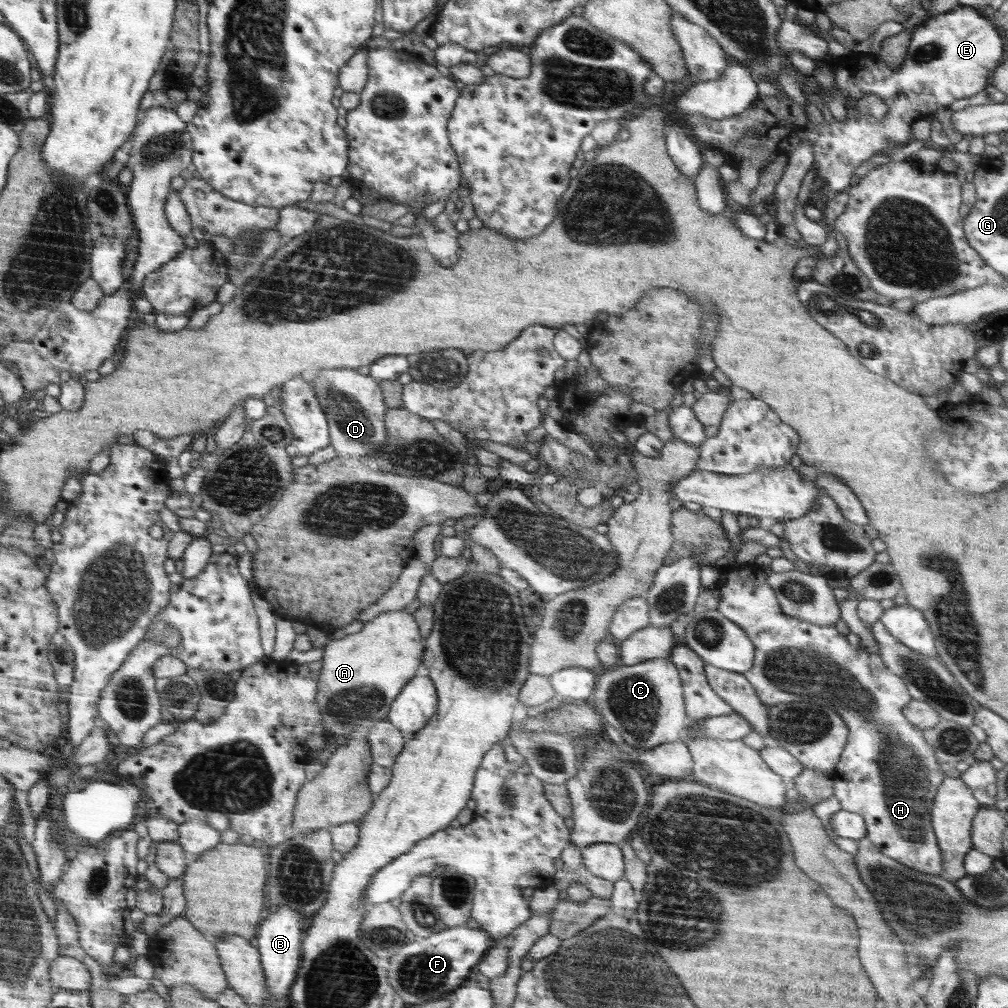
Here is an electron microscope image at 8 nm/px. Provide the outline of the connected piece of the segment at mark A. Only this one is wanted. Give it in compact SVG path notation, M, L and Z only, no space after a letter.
M391 611L363 624L362 629L338 640L328 639L323 652L321 679L318 682L317 702L323 714L325 727L334 734L342 736L352 734L358 726L372 726L364 722L378 722L389 716L389 710L397 694L415 677L416 670L423 662L425 652L424 638L413 614L403 611Z

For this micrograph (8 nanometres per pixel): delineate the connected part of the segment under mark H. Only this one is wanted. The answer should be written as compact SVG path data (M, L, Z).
M755 563L740 568L734 564L726 568L721 572L715 589L720 592L718 613L741 626L755 646L752 668L743 676L755 689L763 704L771 707L797 699L812 700L820 706L834 710L848 727L847 743L833 774L833 795L840 801L841 809L859 814L865 821L867 837L882 854L924 874L942 876L942 855L930 812L938 787L946 775L940 769L934 749L925 741L923 731L910 724L903 714L904 707L913 698L907 693L907 686L902 679L886 668L879 654L868 653L861 647L852 646L835 626L818 626L784 614L776 600L774 589L766 584L764 569Z

